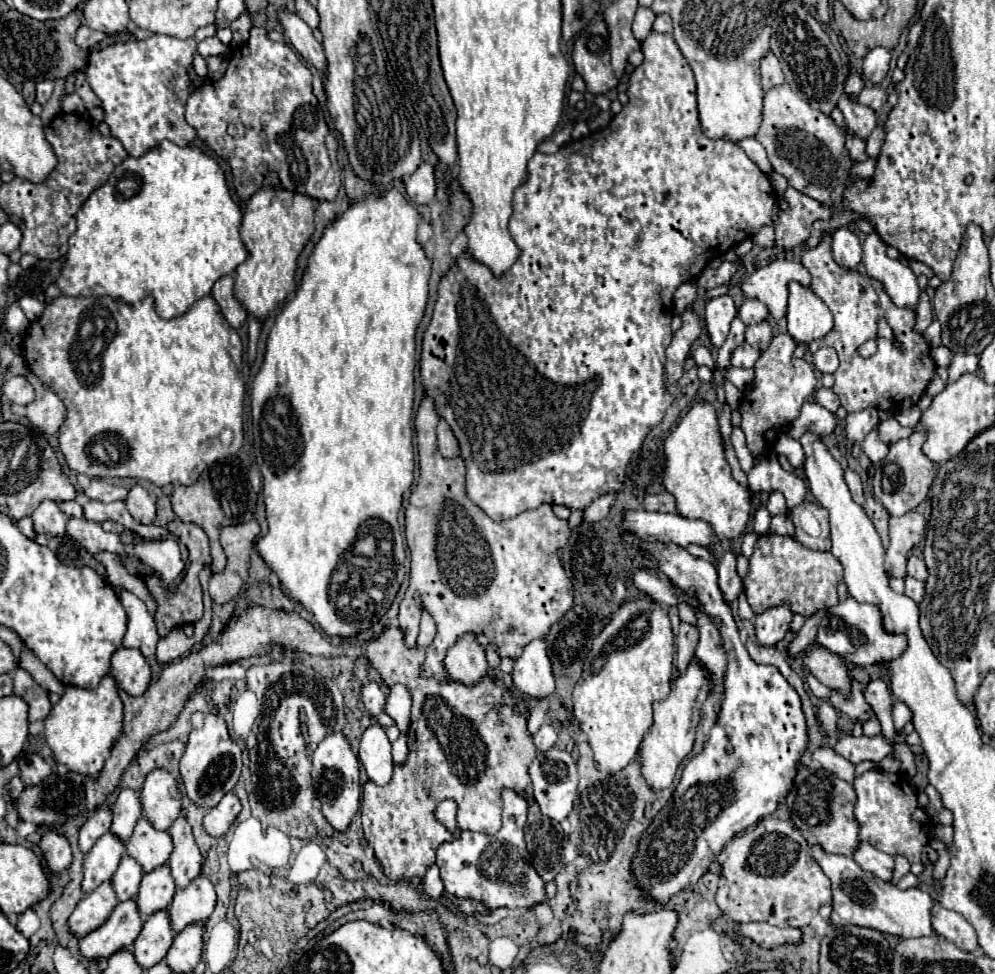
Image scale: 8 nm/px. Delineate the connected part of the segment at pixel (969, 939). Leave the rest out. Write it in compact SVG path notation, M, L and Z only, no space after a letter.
M938 902L932 906L930 916L932 916L934 932L954 942L964 952L976 950L976 930L972 928L972 924L968 924L968 920L964 920L964 916L942 908Z

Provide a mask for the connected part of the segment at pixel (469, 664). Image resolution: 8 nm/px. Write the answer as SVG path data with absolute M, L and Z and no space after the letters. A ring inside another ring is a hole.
M462 636L446 654L444 666L450 672L450 678L460 684L474 686L484 680L490 672L486 664L486 654L474 636Z

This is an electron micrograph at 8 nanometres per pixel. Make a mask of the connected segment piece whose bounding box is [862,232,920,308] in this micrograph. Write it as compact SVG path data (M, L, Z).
M870 232L862 242L862 246L864 246L866 274L884 284L886 292L890 294L896 306L916 308L920 288L914 272L900 260L892 260L886 256L886 244L880 240L880 236L876 236L876 232Z

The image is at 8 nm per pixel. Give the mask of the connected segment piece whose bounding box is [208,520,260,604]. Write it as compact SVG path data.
M248 520L234 526L224 526L220 532L220 544L226 552L228 564L224 572L214 574L210 578L208 592L214 602L228 602L236 598L236 594L242 590L246 578L248 578L248 558L250 550L254 546L254 540L260 532L260 526L256 520Z

